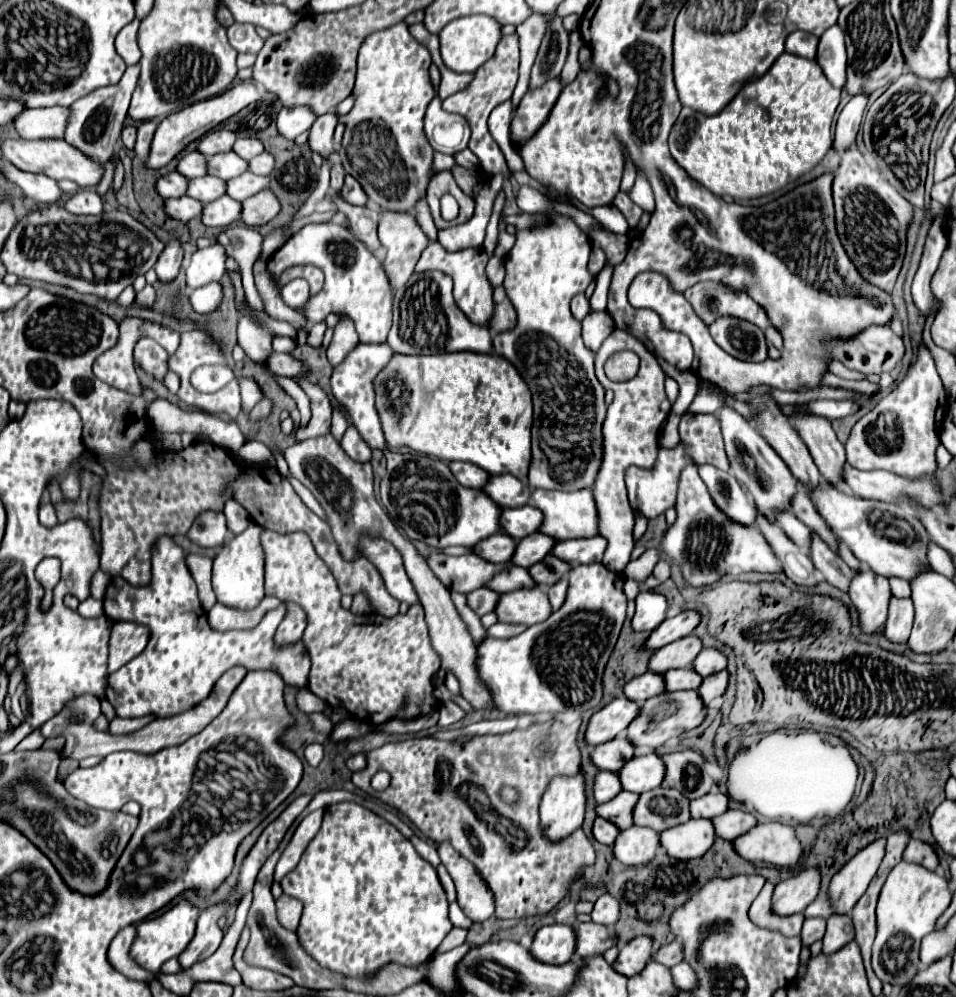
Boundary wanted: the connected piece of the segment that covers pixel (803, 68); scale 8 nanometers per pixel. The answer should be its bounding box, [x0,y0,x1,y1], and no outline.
[668,53,840,199]

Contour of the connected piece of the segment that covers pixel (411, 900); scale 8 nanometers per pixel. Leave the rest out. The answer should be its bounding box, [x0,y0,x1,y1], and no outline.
[280,801,452,977]

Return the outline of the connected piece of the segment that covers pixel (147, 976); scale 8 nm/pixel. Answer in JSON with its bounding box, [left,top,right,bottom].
[108,927,156,981]

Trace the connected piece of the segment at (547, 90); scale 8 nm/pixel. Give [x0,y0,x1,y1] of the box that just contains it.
[510,79,562,143]

